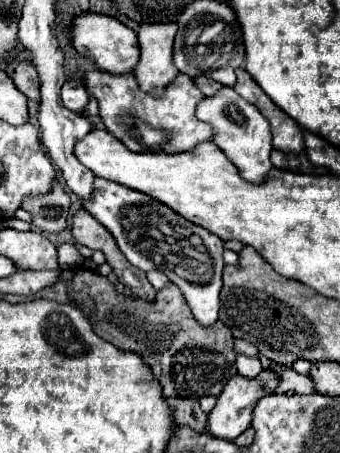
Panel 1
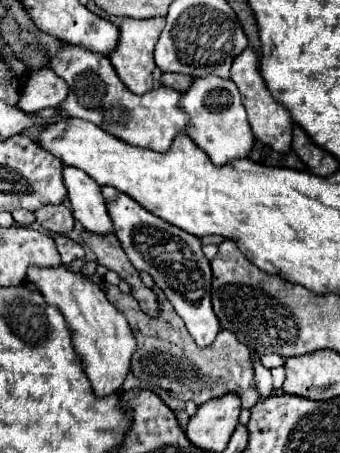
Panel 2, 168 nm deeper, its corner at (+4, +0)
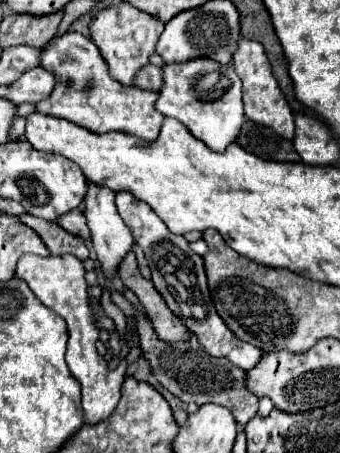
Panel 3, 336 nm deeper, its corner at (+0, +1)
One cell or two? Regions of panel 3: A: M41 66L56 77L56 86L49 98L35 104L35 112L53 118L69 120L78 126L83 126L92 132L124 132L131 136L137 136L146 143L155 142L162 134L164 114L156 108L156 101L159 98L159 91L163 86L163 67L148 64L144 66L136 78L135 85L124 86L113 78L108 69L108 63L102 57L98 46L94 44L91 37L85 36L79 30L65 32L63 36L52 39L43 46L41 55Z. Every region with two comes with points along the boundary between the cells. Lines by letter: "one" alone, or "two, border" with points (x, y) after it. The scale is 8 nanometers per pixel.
A: two, border (134, 85), (146, 89), (158, 92)

